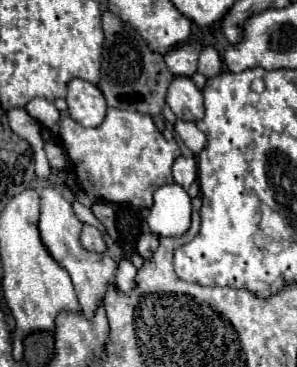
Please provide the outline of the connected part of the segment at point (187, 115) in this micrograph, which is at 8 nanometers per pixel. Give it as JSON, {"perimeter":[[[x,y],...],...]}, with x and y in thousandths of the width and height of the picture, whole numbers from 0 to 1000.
{"perimeter":[[[593,207],[566,240],[566,289],[593,311],[599,327],[667,332],[687,322],[680,251],[640,213]]]}

